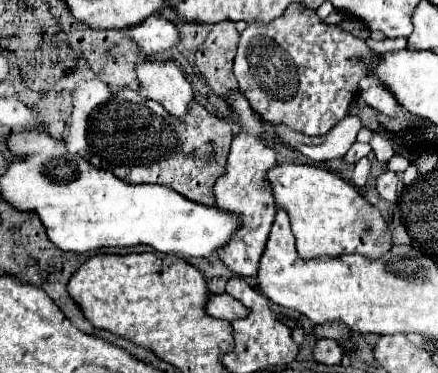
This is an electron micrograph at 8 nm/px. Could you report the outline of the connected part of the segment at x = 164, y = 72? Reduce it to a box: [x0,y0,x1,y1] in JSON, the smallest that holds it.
[136,60,194,116]

